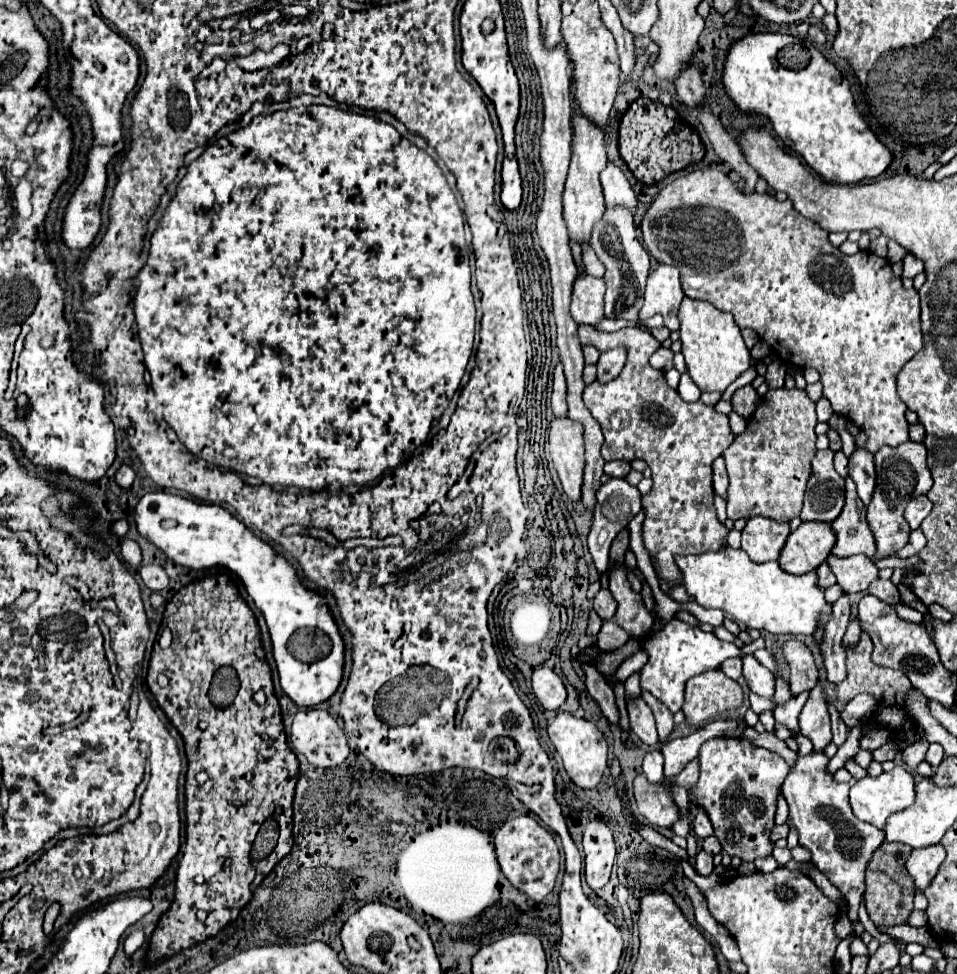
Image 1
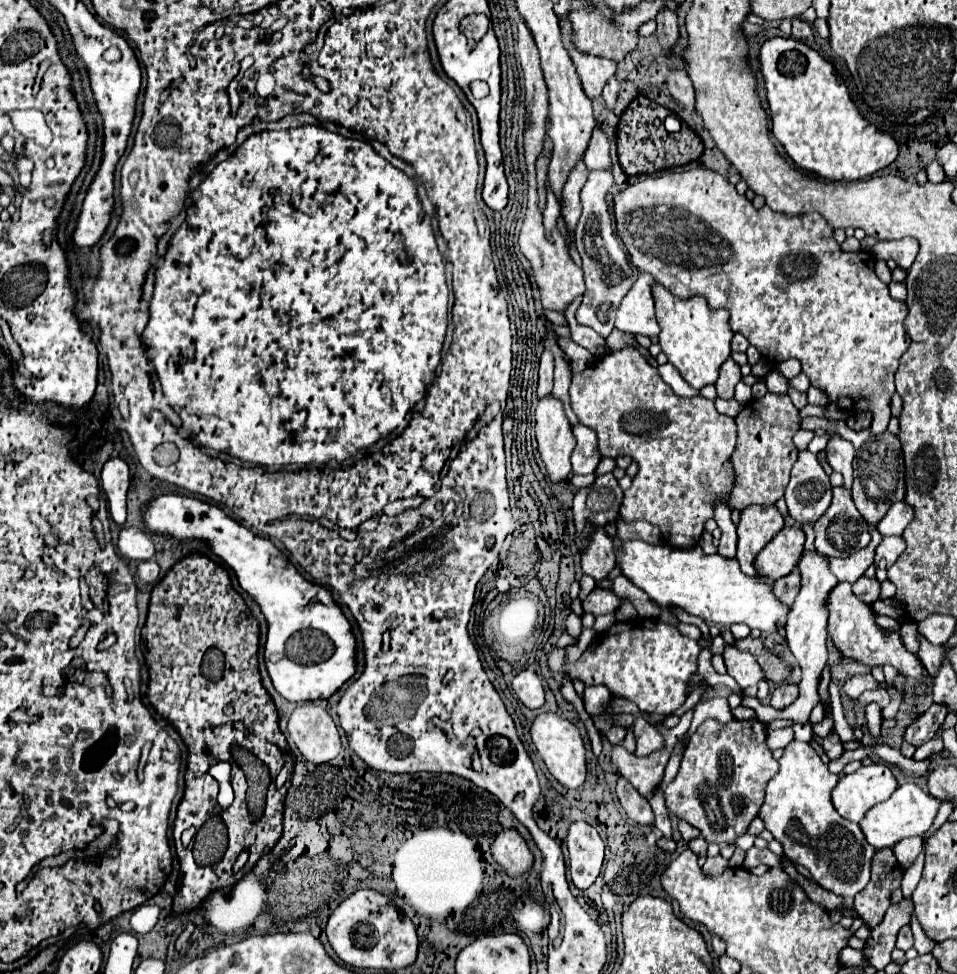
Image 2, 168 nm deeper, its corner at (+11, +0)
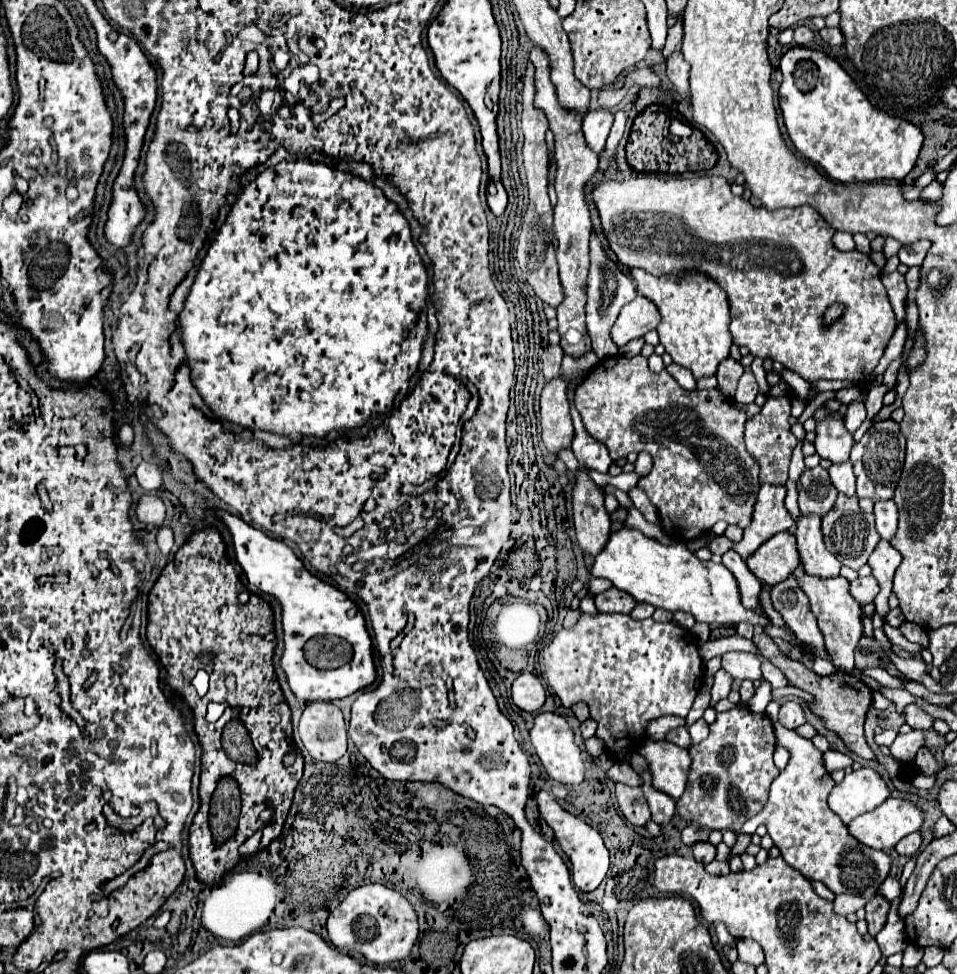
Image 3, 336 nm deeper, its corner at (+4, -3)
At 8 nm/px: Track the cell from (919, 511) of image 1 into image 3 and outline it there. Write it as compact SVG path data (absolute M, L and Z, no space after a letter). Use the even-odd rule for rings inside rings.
M876 501L874 503L874 515L876 515L876 531L882 539L890 541L892 535L896 535L898 527L898 507L892 501Z

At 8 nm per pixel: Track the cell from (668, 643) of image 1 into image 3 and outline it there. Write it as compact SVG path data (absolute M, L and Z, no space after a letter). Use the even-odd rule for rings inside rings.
M582 613L572 629L556 633L552 643L542 649L544 671L550 687L564 705L578 701L588 703L590 717L598 721L596 737L604 739L608 753L614 755L622 749L634 749L642 739L628 739L628 735L642 735L648 721L662 715L686 717L700 687L702 687L702 659L698 643L692 633L676 623L656 623L654 619L636 621L630 615L586 615Z

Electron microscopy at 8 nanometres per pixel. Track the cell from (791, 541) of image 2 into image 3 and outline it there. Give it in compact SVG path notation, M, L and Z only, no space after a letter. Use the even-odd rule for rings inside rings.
M790 531L774 535L764 545L760 545L752 557L748 557L746 565L760 581L768 585L788 579L800 565L796 537Z

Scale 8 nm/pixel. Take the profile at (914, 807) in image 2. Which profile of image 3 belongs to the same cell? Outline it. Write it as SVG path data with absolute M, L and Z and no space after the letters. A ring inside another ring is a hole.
M890 797L874 811L856 817L848 825L848 831L860 843L872 849L886 851L894 849L902 837L920 831L922 825L924 825L924 811L916 801Z

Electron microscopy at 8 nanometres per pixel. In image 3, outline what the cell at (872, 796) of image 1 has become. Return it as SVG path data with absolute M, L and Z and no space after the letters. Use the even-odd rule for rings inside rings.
M858 769L832 789L828 805L848 825L852 819L876 809L888 797L890 789L874 769Z

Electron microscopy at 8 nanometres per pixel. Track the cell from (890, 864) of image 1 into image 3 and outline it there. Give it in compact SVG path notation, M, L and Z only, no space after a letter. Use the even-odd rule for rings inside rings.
M874 895L866 903L866 921L868 921L868 933L874 937L886 923L888 911L890 911L890 901L882 895Z

